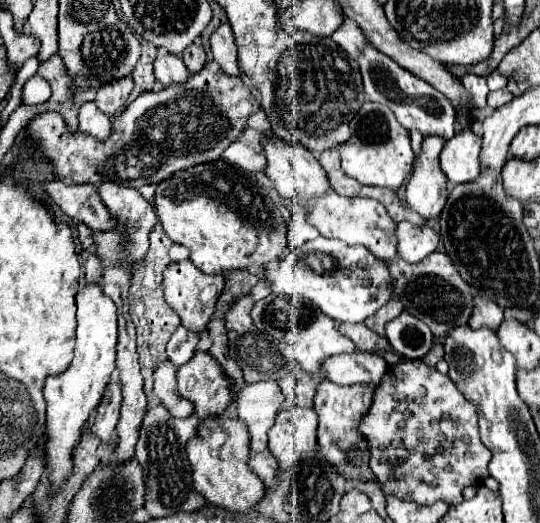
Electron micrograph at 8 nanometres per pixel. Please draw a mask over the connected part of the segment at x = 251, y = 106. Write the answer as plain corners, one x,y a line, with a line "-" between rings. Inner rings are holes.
203,68
185,84
171,84
161,92
147,92
135,98
113,120
111,136
103,142
79,130
71,132
55,112
35,116
29,124
29,134
37,140
37,148
53,160
57,176
69,182
49,182
49,196
69,218
87,224
91,230
105,232
115,230
117,220
113,220
93,184
115,182
117,186
139,188
157,184
175,170
217,160
229,144
239,140
247,118
255,110
257,102
239,76

